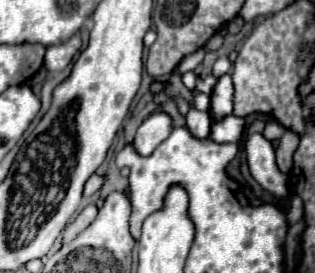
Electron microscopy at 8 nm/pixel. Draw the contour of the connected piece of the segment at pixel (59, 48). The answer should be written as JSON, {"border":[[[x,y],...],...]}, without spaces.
{"border":[[[74,35],[68,43],[64,45],[52,45],[46,49],[46,59],[44,59],[44,65],[48,71],[62,71],[66,69],[74,55],[80,51],[82,47],[82,37],[80,35]]]}

